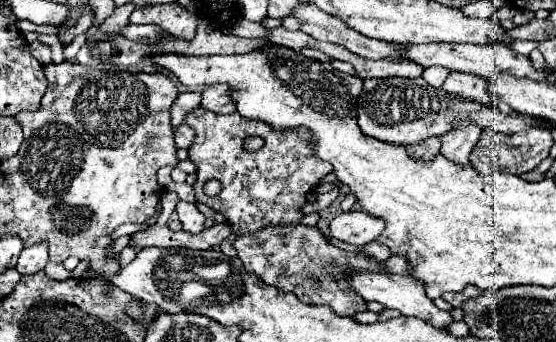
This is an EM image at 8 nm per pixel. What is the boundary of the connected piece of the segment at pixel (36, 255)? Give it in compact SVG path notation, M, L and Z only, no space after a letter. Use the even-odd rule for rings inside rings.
M35 243L31 247L25 247L19 255L19 263L17 263L17 271L21 275L31 275L37 273L45 267L45 263L49 261L47 257L47 243Z

